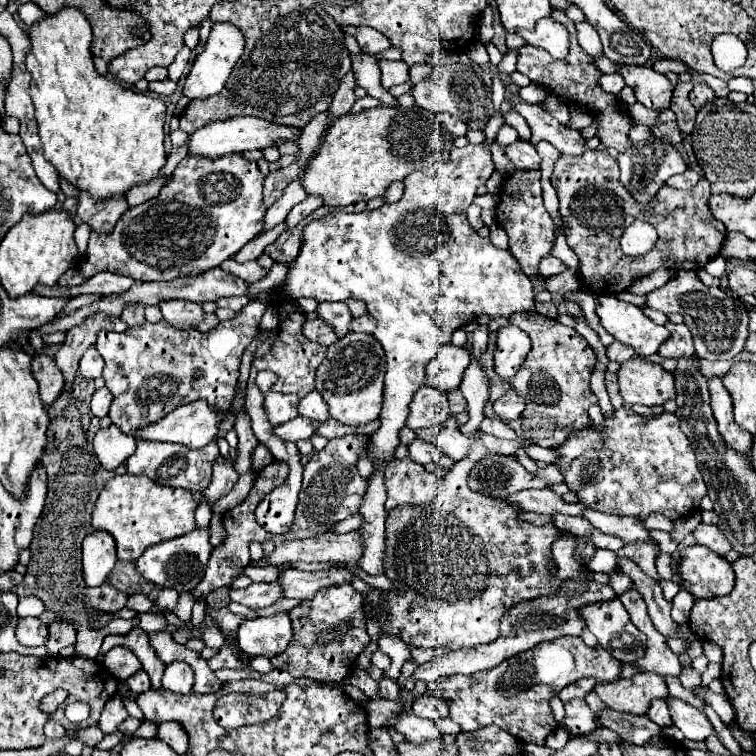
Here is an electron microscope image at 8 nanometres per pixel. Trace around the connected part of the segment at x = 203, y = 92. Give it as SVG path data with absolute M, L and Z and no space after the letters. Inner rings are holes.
M215 22L203 52L195 58L193 68L185 78L183 94L189 100L195 100L195 98L207 98L207 96L221 92L225 86L225 80L229 78L229 72L233 70L233 66L237 64L237 60L243 54L243 48L245 48L245 36L237 26L233 26L231 22Z

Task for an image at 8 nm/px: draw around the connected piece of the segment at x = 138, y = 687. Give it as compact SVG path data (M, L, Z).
M139 670L137 674L133 674L129 680L127 680L129 688L133 692L147 692L151 688L151 680L149 680L149 674L145 670Z

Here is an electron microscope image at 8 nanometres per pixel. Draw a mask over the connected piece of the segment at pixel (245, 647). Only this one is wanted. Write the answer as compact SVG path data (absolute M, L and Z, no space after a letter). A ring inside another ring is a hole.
M285 612L269 616L269 618L253 618L253 620L245 620L237 632L237 642L239 648L247 654L247 656L279 656L281 652L285 652L285 648L291 642L291 622L289 616Z

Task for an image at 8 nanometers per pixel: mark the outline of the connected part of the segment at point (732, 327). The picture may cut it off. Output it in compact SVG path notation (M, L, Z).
M681 270L673 280L669 280L665 286L651 290L645 296L645 306L659 310L659 312L677 312L685 316L685 324L693 334L695 342L695 354L705 360L731 360L735 354L739 354L745 346L747 332L747 310L741 302L741 298L731 296L723 292L721 288L709 288L705 286L693 270Z

